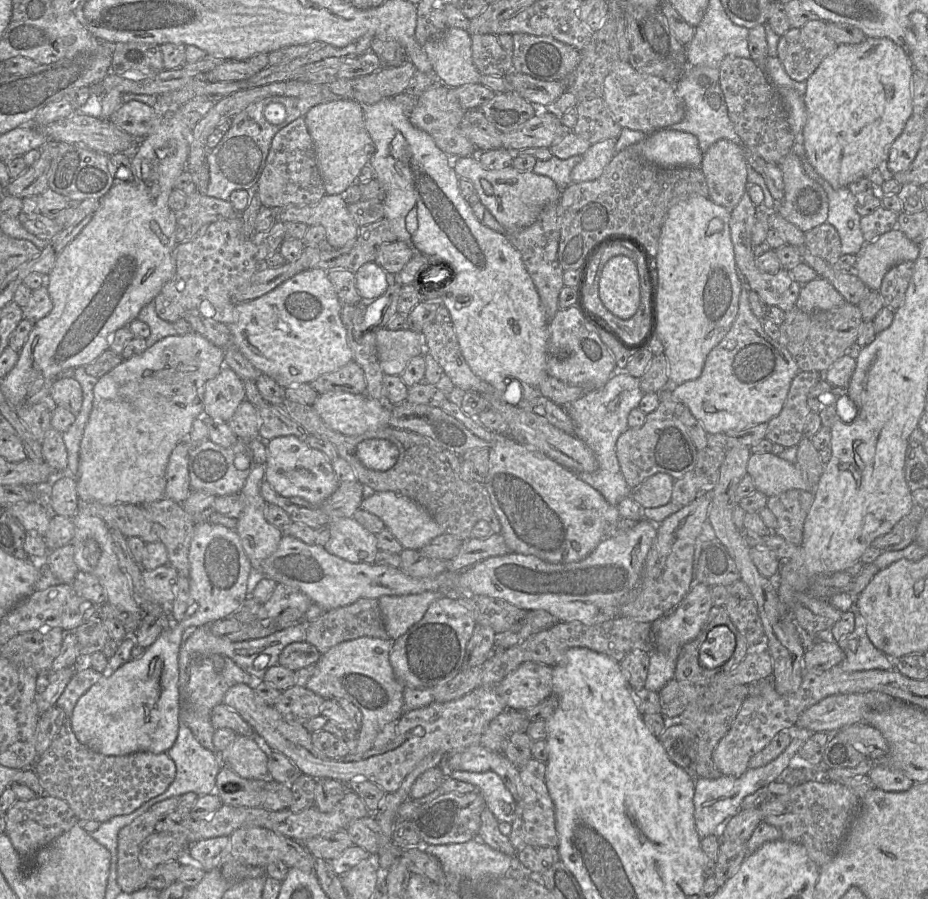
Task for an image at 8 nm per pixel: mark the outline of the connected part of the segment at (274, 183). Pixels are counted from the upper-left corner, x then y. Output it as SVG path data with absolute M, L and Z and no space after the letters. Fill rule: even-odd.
M304 117L297 118L274 136L256 191L262 206L269 208L307 206L326 194Z

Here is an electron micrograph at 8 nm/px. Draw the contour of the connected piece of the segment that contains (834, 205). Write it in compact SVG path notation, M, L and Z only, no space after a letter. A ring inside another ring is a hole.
M801 158L803 168L825 190L829 200L829 211L826 222L831 224L838 232L841 240L841 253L858 255L864 244L864 239L858 213L859 203L849 187L834 189L809 164L806 158Z

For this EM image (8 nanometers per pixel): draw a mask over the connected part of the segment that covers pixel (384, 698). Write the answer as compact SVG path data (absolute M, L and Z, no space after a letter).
M360 637L343 641L320 655L316 671L306 687L324 699L344 698L353 703L362 713L362 724L351 752L363 754L373 746L381 727L398 721L403 714L405 687L395 677L389 660L394 640Z

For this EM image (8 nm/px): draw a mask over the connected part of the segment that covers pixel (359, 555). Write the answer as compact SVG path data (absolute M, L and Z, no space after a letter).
M353 517L336 518L328 523L330 539L324 548L333 555L353 563L374 563L375 556L379 551L376 534L368 531Z

